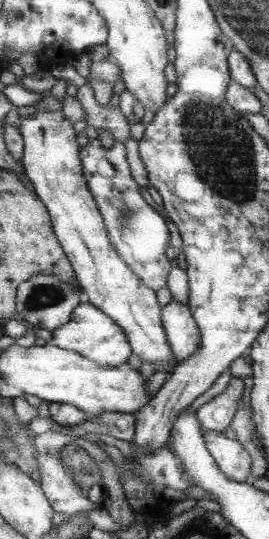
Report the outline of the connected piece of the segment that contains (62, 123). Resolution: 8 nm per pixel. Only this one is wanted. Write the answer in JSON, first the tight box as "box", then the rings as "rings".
{"box":[20,110,178,375],"rings":[[[37,110],[22,120],[20,131],[26,142],[22,160],[26,174],[50,212],[56,236],[76,271],[86,302],[99,307],[123,328],[141,362],[152,362],[155,372],[169,369],[172,375],[178,363],[173,364],[174,352],[162,321],[163,307],[157,302],[157,292],[141,280],[113,247],[104,215],[84,174],[77,130],[62,110]]]}

